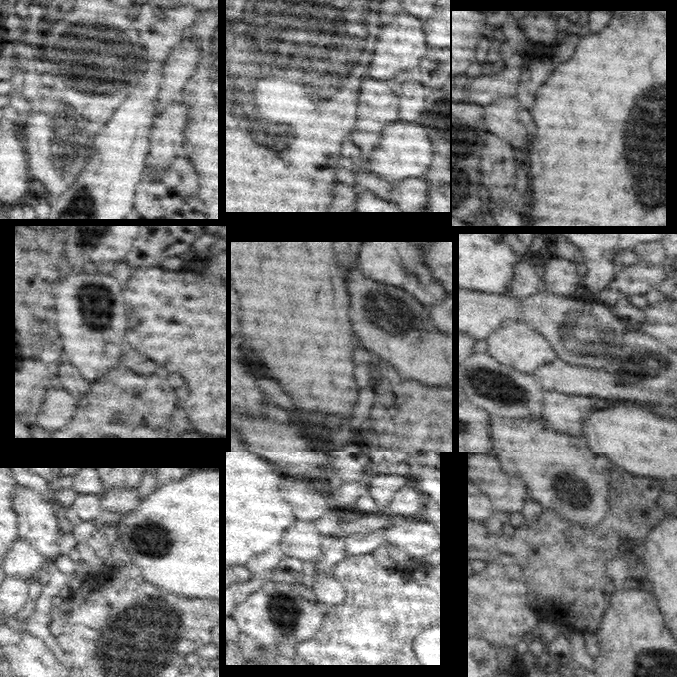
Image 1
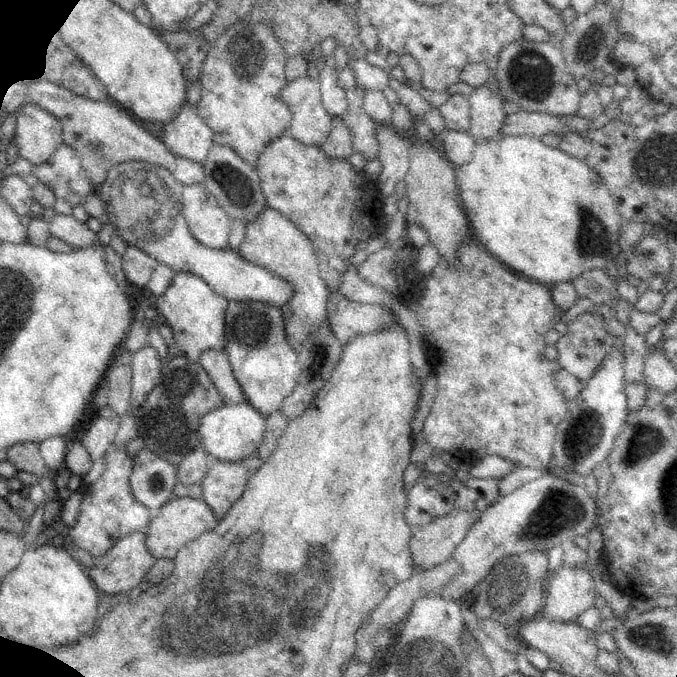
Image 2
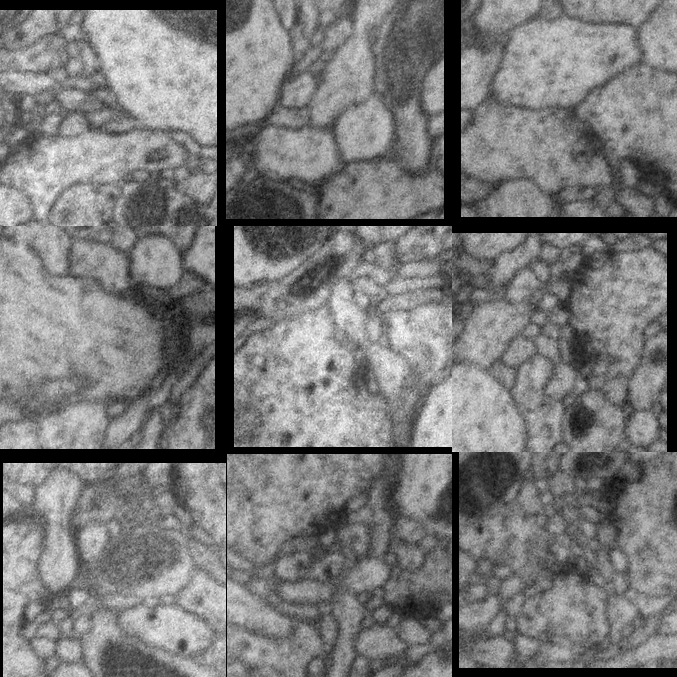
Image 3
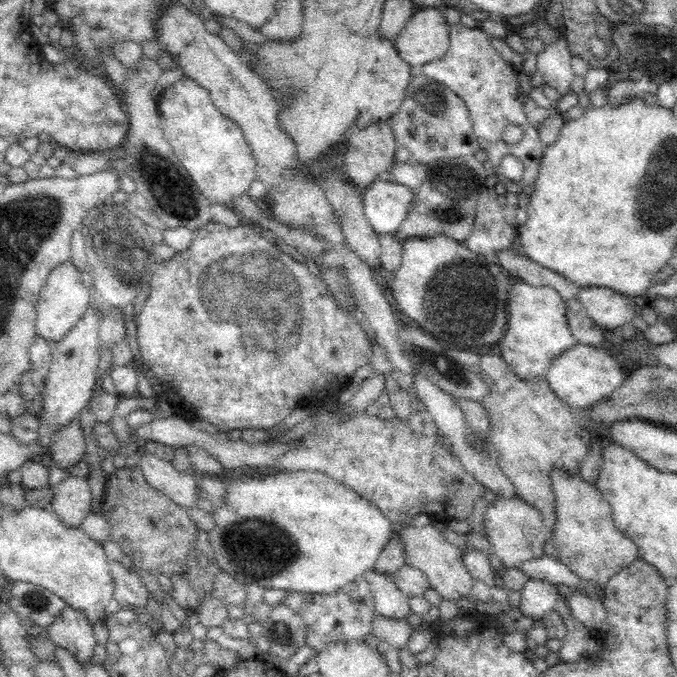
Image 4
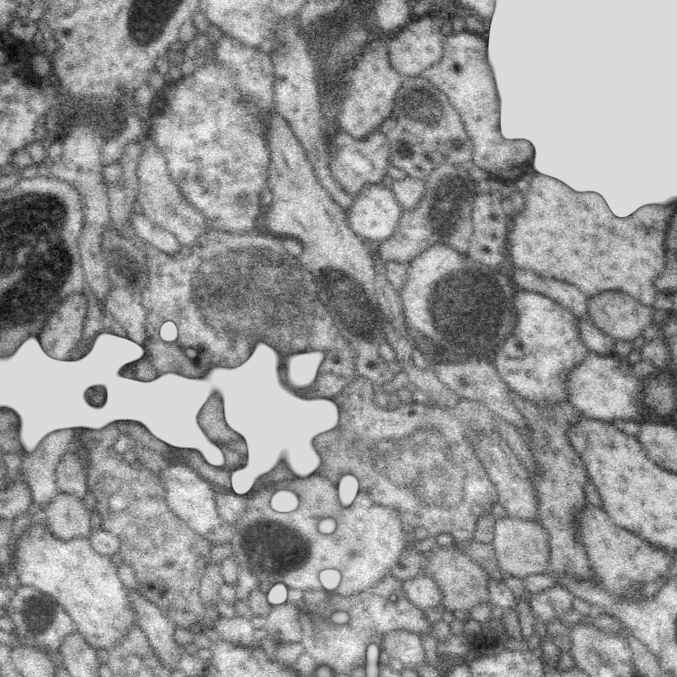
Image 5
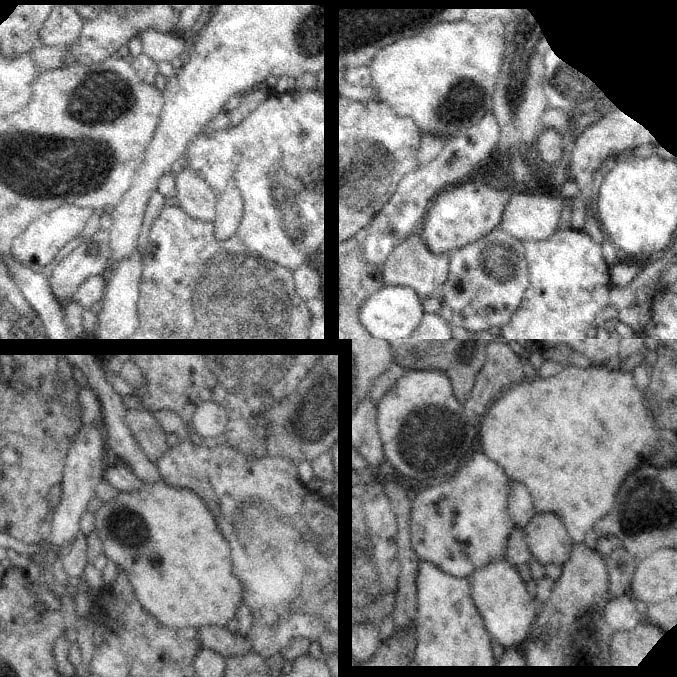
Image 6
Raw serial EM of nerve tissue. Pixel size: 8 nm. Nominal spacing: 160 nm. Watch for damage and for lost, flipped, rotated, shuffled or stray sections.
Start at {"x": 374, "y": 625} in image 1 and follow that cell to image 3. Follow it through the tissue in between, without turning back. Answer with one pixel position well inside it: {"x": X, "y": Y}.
{"x": 612, "y": 300}

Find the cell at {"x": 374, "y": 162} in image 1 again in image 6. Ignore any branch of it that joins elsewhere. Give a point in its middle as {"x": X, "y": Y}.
{"x": 391, "y": 314}

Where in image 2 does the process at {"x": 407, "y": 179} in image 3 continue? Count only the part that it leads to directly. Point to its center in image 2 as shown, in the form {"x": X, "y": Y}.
{"x": 272, "y": 241}

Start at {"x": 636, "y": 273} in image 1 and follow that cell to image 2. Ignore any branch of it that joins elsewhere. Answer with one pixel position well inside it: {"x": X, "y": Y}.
{"x": 75, "y": 232}

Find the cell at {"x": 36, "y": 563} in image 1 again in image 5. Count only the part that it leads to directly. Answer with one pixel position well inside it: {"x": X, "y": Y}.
{"x": 38, "y": 617}

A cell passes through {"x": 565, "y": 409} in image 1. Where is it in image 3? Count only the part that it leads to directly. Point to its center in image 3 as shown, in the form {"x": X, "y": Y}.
{"x": 465, "y": 82}

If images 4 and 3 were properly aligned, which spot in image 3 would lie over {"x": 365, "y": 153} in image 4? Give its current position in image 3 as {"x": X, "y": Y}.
{"x": 107, "y": 284}

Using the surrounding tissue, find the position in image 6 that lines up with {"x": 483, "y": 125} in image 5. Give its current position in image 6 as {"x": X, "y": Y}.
{"x": 546, "y": 315}

